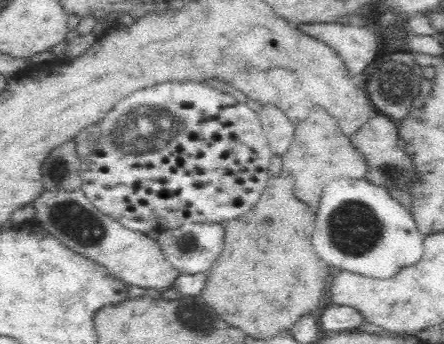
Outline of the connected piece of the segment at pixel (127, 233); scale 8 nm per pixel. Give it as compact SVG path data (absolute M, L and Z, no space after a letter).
M75 189L75 191L43 191L32 204L35 207L37 220L51 235L55 236L57 241L63 243L65 247L73 249L74 253L79 253L107 268L108 273L111 273L113 277L120 279L127 285L137 285L137 287L145 289L153 287L153 289L161 292L173 287L173 283L180 274L165 260L158 240L149 238L145 233L127 229L118 221L107 217L89 201L89 198L81 189Z

